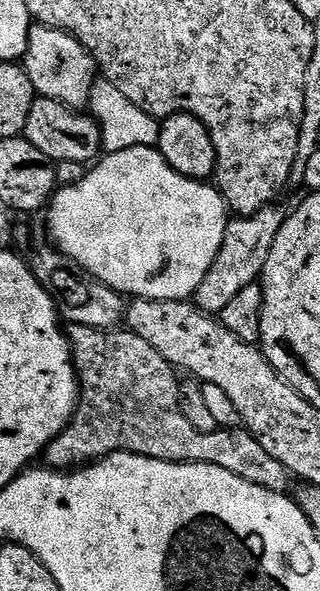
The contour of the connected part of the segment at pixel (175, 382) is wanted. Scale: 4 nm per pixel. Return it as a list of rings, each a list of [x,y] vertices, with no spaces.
[[[69,326],[67,337],[70,346],[73,348],[76,365],[79,367],[79,381],[83,387],[81,397],[79,399],[79,409],[73,415],[73,420],[69,427],[62,432],[51,445],[45,449],[43,462],[46,467],[62,472],[72,472],[82,466],[89,465],[90,462],[98,462],[101,458],[106,458],[108,454],[138,454],[139,456],[147,456],[155,460],[163,460],[164,462],[194,462],[195,464],[215,464],[219,468],[227,468],[227,472],[235,472],[235,476],[239,476],[243,480],[247,480],[251,484],[259,484],[263,488],[267,488],[276,494],[284,494],[290,488],[291,475],[287,467],[279,464],[279,460],[275,460],[275,456],[271,456],[271,452],[267,452],[267,448],[263,448],[263,444],[259,444],[259,440],[255,440],[255,436],[250,434],[244,428],[238,429],[218,429],[215,432],[199,432],[199,428],[195,428],[195,424],[191,424],[191,420],[187,420],[187,416],[183,416],[183,408],[179,404],[179,392],[181,391],[181,382],[179,381],[178,371],[163,358],[143,338],[125,328],[114,328],[112,330],[96,330],[95,328],[87,328],[86,326]]]

